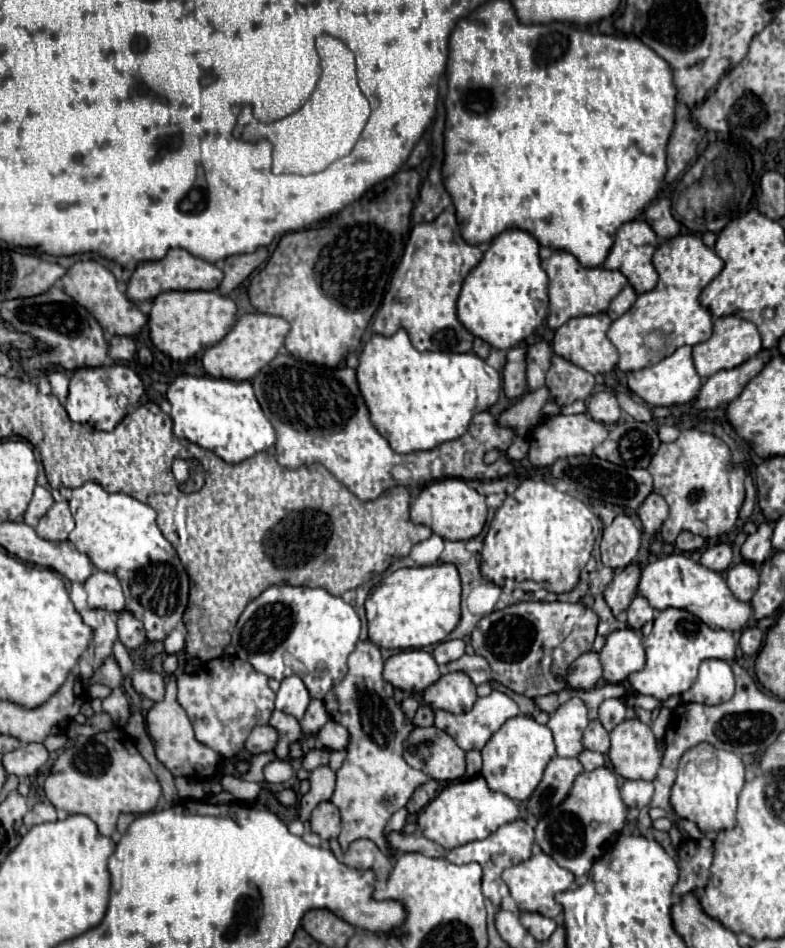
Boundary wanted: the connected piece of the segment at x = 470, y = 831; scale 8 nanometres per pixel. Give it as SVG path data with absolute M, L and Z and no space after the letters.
M477 775L473 779L451 783L441 789L441 793L419 813L417 825L427 839L439 843L445 849L453 849L477 839L485 839L513 819L519 819L519 807L515 801L507 795L491 791L483 775Z

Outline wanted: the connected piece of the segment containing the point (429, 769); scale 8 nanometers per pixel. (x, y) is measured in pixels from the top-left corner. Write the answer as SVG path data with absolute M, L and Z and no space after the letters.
M417 727L405 741L403 757L441 783L459 781L465 773L465 751L437 727Z

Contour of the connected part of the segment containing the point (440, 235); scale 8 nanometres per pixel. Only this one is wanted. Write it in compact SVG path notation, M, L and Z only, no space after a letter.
M447 207L435 221L419 223L412 228L393 275L399 271L399 265L405 259L407 251L413 251L411 267L407 269L399 289L391 289L389 285L383 305L375 313L371 329L379 335L389 337L403 327L409 333L413 347L419 351L469 353L475 337L457 319L455 303L457 303L463 279L483 257L481 249L463 241L455 221L455 209Z

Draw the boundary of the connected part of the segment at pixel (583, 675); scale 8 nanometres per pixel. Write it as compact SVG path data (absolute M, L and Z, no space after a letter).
M585 653L579 659L575 659L569 667L569 675L567 675L567 685L571 689L581 689L581 691L589 691L597 685L597 681L601 679L601 663L599 663L599 655L597 653Z

